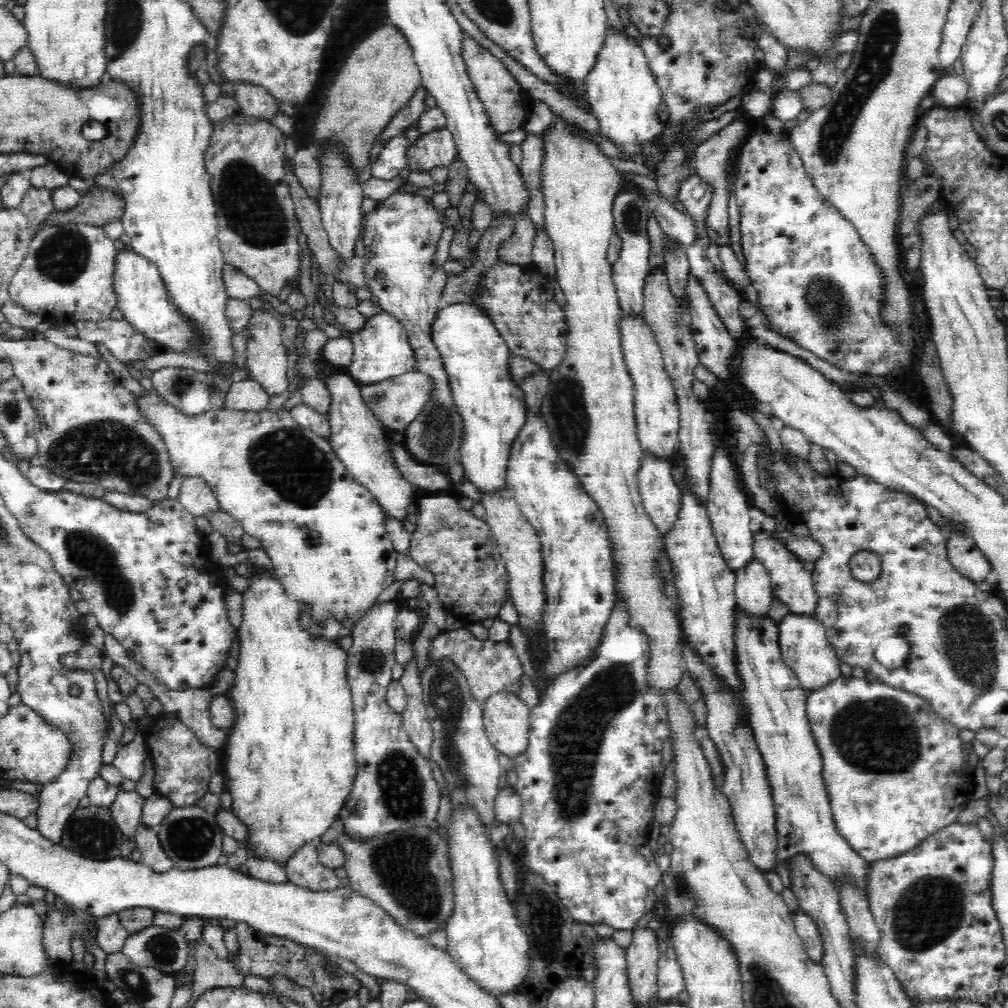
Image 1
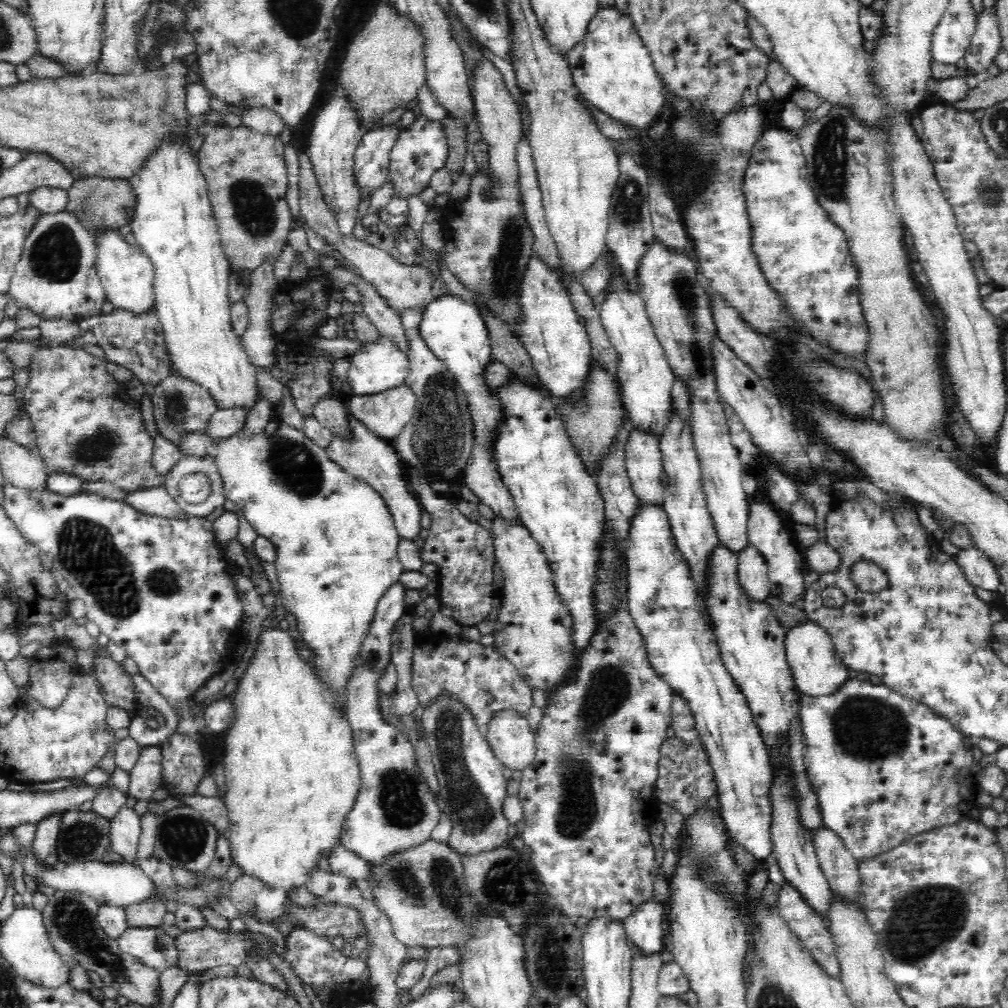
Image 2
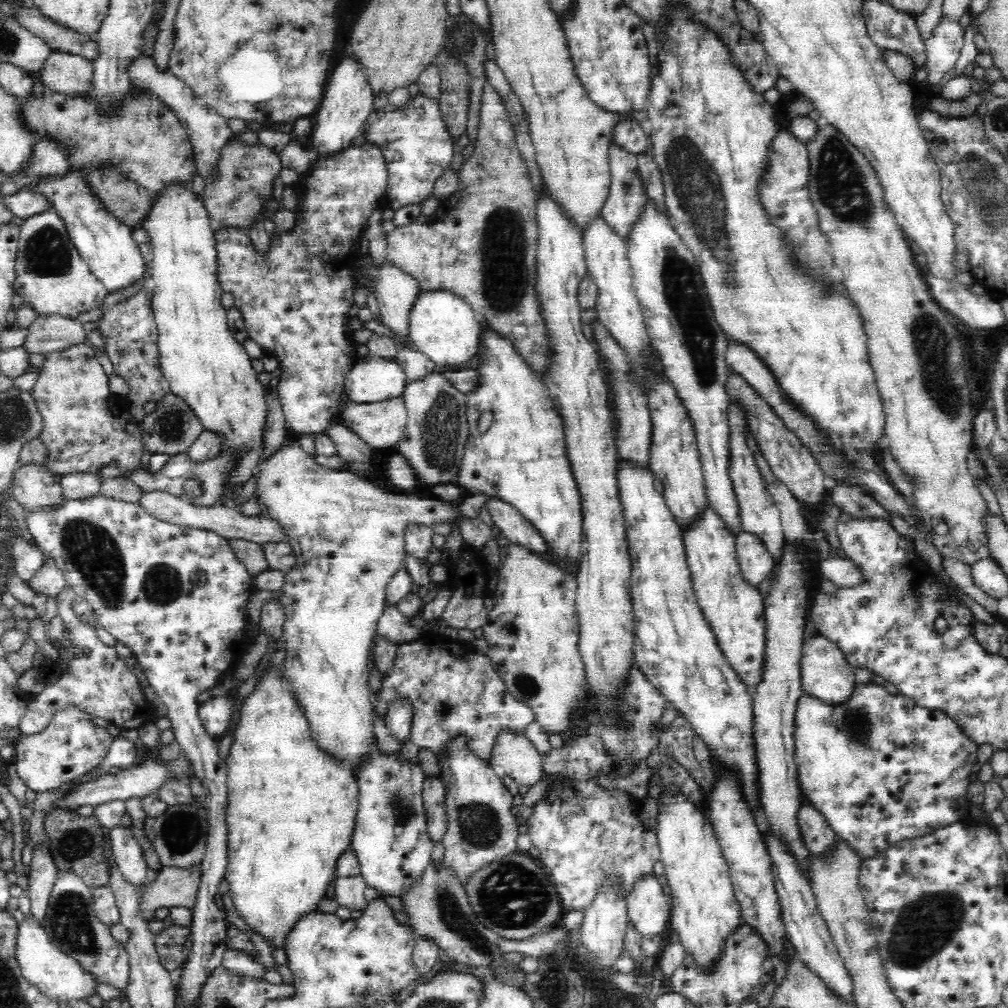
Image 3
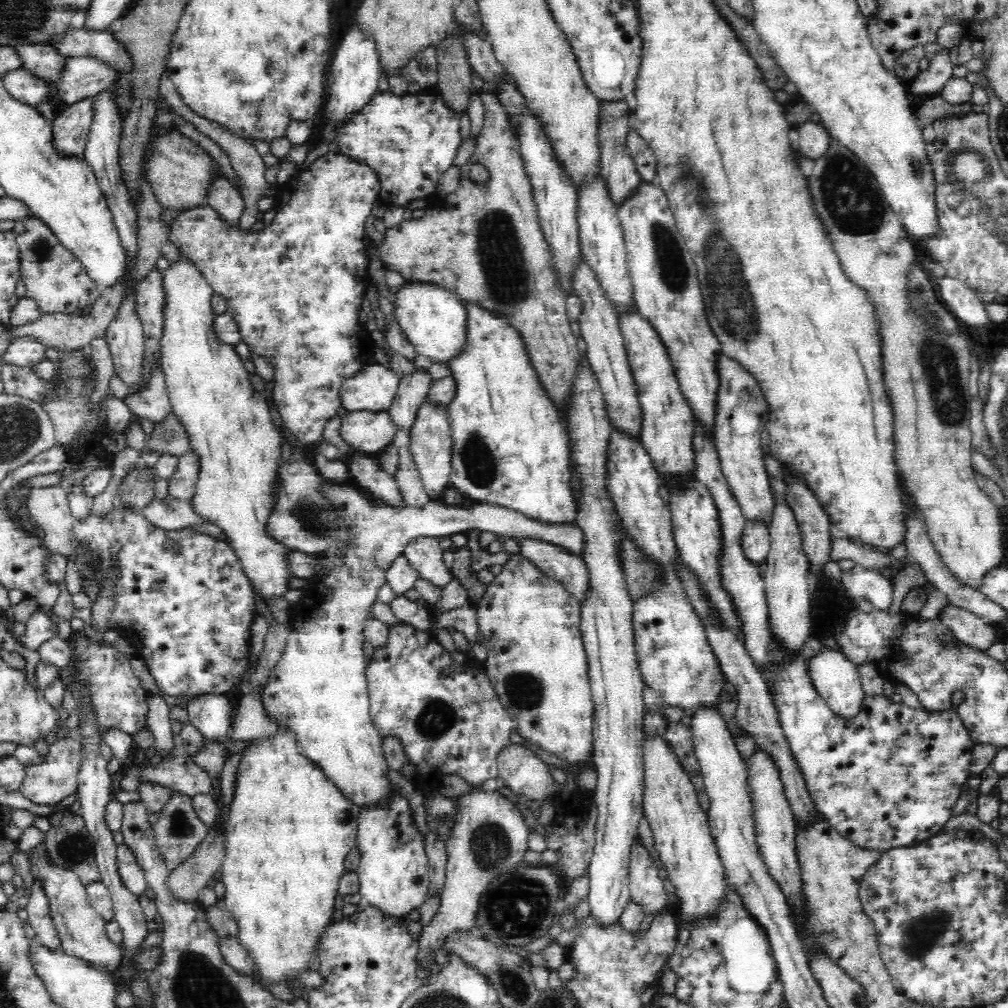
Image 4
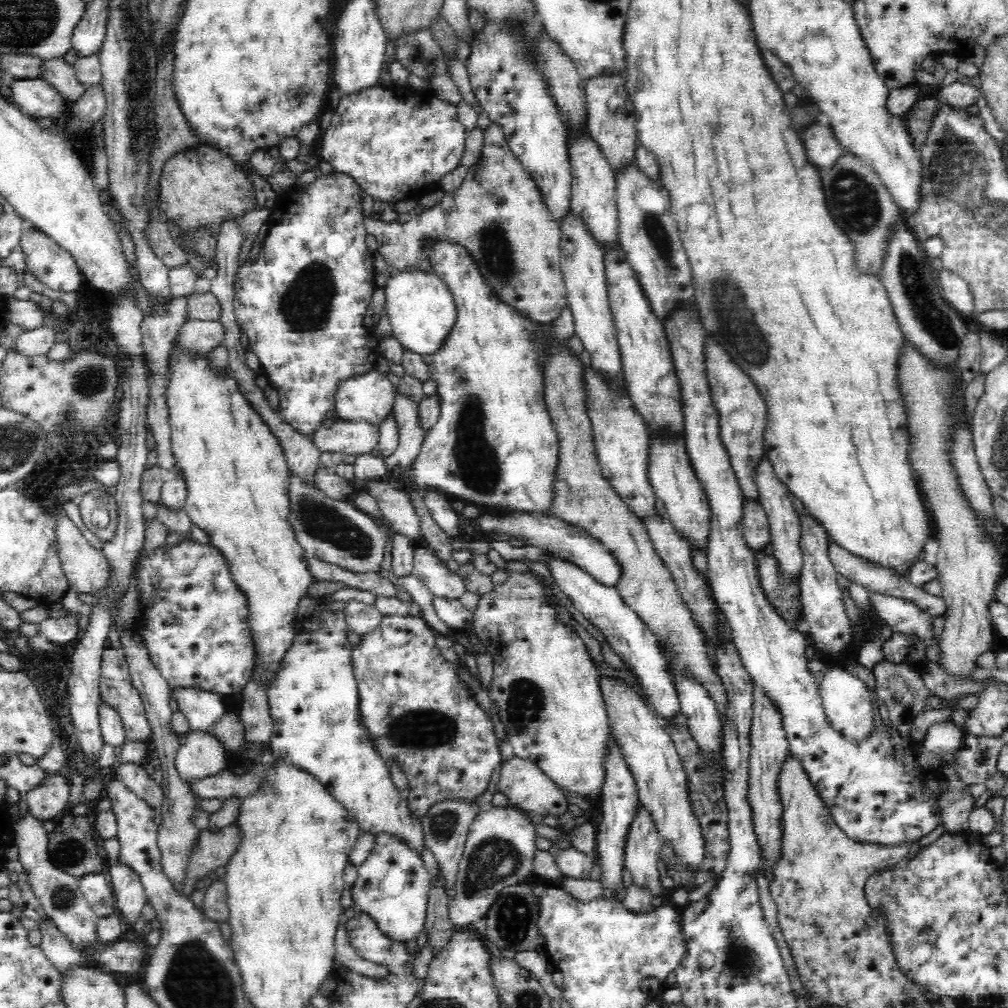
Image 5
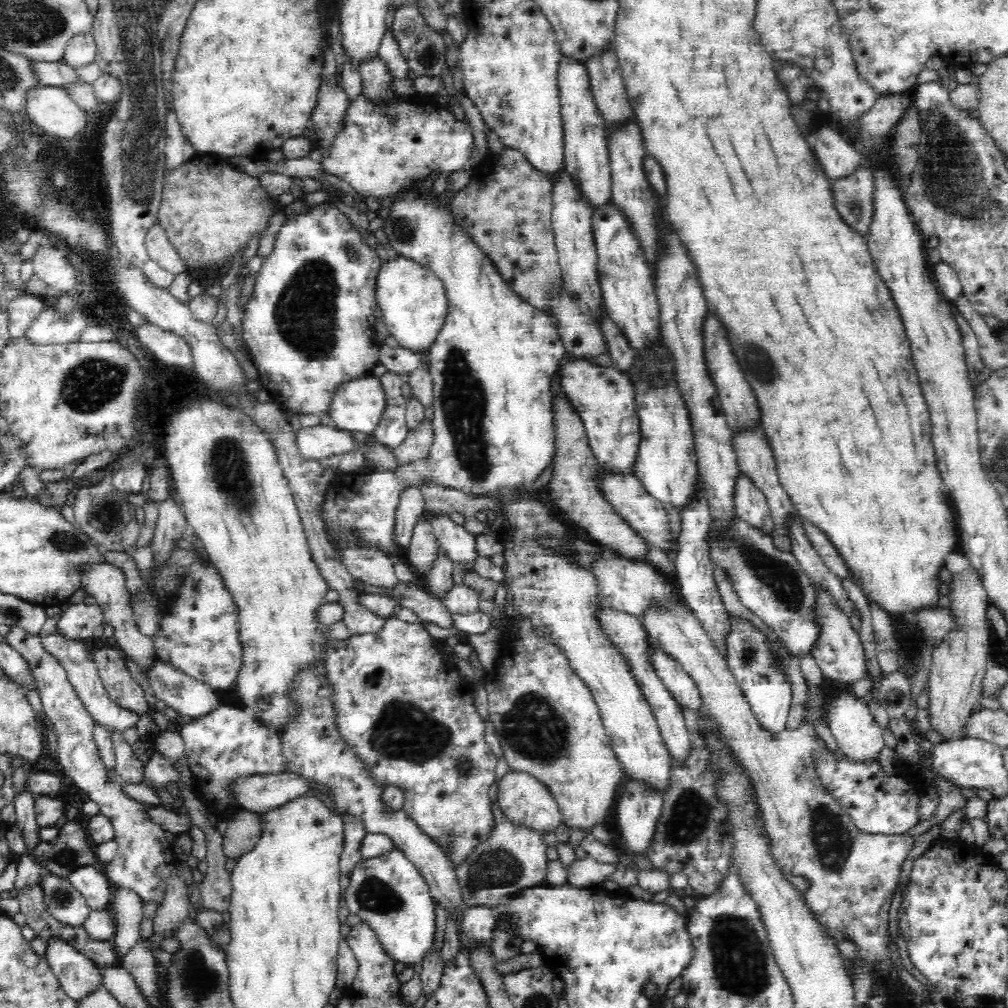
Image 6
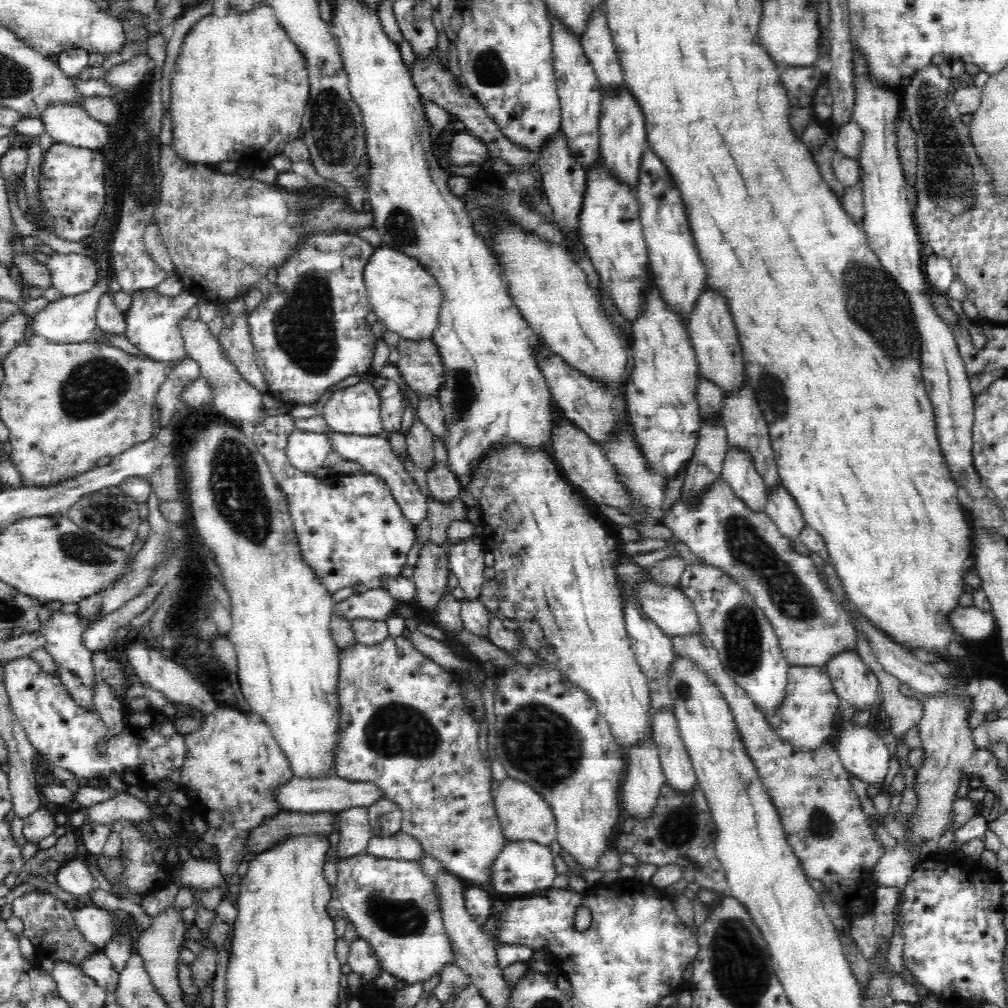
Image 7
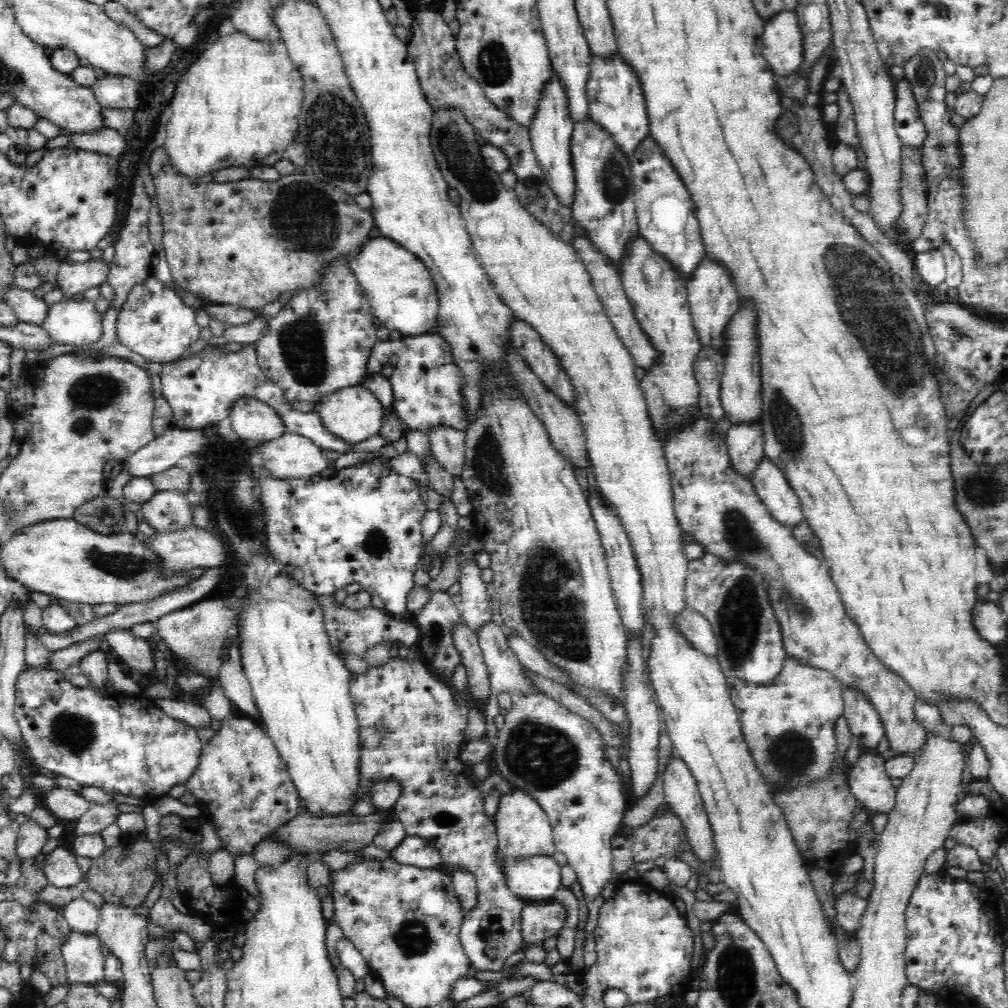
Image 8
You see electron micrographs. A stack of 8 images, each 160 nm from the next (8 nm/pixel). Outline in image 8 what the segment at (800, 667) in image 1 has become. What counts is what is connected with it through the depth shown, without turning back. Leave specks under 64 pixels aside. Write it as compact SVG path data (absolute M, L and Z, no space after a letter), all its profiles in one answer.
M862 752L856 768L848 773L850 792L862 805L862 812L873 817L888 814L895 805L895 788L884 769L885 760L874 752Z

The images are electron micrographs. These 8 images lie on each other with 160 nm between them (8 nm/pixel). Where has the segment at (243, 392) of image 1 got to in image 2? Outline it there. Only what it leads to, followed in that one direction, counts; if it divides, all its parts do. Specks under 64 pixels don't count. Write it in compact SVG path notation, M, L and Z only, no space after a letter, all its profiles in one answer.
M251 406L222 408L212 414L206 428L213 438L228 438L228 436L244 430L250 410L252 410Z

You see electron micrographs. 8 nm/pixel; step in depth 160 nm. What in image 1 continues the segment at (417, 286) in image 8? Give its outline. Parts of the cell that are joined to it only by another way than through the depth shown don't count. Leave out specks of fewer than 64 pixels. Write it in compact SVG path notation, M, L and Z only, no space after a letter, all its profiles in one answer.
M466 302L442 306L432 326L432 340L448 375L456 413L462 419L464 475L480 492L501 489L506 486L510 450L529 418L524 391L510 373L510 349L494 323Z

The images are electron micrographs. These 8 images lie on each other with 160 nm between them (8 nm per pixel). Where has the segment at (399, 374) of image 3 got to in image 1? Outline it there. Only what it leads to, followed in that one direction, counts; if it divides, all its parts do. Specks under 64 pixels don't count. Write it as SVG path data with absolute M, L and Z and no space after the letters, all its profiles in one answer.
M377 309L376 314L365 318L362 328L349 331L346 335L353 344L353 357L346 369L361 385L374 384L414 369L416 358L408 339L408 329L390 311Z

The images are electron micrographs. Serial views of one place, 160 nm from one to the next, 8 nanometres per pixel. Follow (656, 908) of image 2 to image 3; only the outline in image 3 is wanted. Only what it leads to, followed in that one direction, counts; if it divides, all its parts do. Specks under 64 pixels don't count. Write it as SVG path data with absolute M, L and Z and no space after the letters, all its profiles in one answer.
M656 875L645 877L627 899L628 921L642 938L665 937L671 918L670 900Z

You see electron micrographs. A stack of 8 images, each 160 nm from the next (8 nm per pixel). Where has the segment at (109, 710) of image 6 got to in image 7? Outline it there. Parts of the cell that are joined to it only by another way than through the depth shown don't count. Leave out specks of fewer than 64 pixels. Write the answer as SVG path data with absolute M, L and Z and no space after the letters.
M54 611L46 621L40 622L38 631L45 636L45 649L52 660L77 674L92 690L95 686L93 654L82 645L85 628L81 620L78 612Z

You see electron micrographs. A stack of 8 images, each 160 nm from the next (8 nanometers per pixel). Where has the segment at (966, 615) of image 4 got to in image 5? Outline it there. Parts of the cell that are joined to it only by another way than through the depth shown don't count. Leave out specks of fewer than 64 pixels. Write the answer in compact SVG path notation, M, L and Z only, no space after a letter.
M831 539L828 540L827 545L828 557L830 557L830 564L834 565L834 571L840 576L847 578L849 582L862 585L869 592L882 594L884 596L894 596L901 598L918 605L922 610L925 610L930 616L942 616L946 612L946 603L941 596L936 596L927 593L921 586L914 585L909 581L909 578L898 577L896 573L892 573L890 569L880 567L868 559L860 558L852 553L847 552L844 548L835 544Z

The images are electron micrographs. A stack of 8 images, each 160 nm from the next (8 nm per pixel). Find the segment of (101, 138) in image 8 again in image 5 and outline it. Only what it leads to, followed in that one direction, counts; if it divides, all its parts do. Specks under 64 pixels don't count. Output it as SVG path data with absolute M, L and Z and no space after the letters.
M45 79L16 80L9 91L22 113L54 121L68 112L70 103Z

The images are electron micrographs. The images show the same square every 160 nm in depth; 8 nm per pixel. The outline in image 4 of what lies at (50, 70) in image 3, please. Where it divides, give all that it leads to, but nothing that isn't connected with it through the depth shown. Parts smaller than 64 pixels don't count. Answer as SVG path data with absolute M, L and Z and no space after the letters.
M94 57L67 58L66 68L61 77L57 80L59 97L65 105L74 104L82 98L95 97L100 91L110 88L112 80L116 78L117 72L112 71L104 61Z

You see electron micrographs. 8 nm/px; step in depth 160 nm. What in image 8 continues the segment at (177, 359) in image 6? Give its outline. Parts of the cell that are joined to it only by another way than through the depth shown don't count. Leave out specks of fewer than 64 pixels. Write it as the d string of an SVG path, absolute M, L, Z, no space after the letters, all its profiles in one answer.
M155 276L133 286L126 302L118 311L116 337L128 350L142 356L146 362L174 362L200 338L194 306L188 307L166 283Z

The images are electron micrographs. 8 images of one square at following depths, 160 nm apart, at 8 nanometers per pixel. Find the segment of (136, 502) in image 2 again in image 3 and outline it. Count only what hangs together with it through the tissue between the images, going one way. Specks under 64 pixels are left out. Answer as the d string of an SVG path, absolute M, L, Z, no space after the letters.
M160 491L142 493L138 503L142 505L144 510L160 520L176 524L176 526L213 530L213 532L222 536L223 540L242 539L260 544L261 546L268 542L286 542L284 533L282 533L282 530L279 529L279 526L275 522L272 522L268 518L258 518L256 515L243 515L238 511L238 507L234 505L196 506L173 494Z

